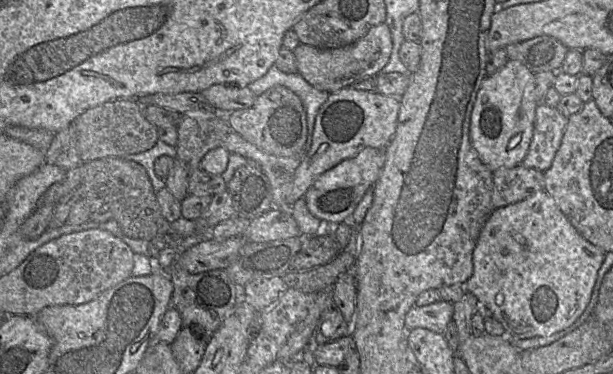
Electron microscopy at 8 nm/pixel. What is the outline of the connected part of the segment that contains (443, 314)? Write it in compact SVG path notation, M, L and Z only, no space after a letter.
M445 300L426 306L412 306L405 317L407 330L425 328L443 334L454 314L454 306Z

